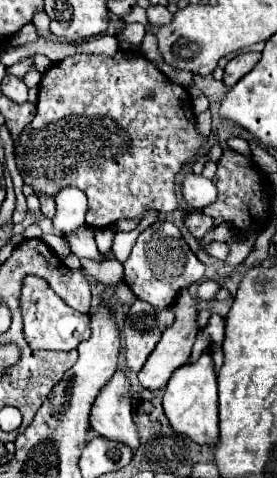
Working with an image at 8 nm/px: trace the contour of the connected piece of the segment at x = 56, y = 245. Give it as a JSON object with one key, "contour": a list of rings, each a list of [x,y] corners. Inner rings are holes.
{"contour":[[[43,234],[41,239],[45,244],[47,244],[53,253],[61,259],[61,261],[71,254],[69,246],[62,237],[51,234]]]}

